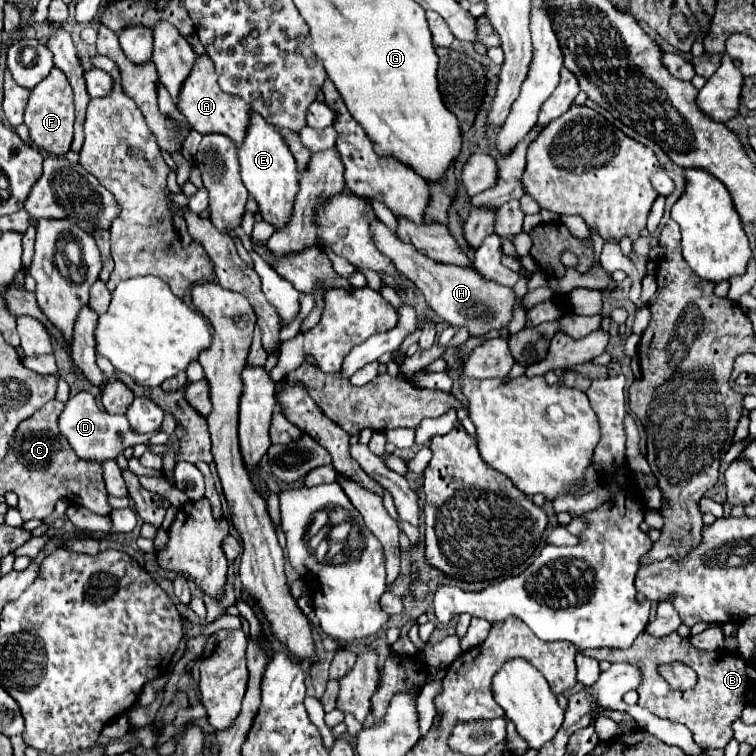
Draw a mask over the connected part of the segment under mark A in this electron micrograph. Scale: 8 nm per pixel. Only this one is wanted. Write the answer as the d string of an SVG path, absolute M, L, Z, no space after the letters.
M206 54L196 56L188 78L182 82L176 108L178 108L178 112L182 112L186 116L188 124L200 134L210 134L210 132L226 134L238 146L242 144L242 140L246 136L246 124L248 124L248 118L250 118L250 106L240 96L232 96L232 94L222 92L222 88L216 82L214 64Z

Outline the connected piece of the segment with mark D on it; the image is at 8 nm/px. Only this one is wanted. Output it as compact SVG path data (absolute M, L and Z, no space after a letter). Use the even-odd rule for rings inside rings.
M78 392L66 402L64 412L60 414L60 432L70 442L70 446L76 450L80 458L94 460L94 462L116 458L124 448L146 442L146 436L136 436L130 432L130 424L124 414L102 412L96 406L96 400L90 392Z

